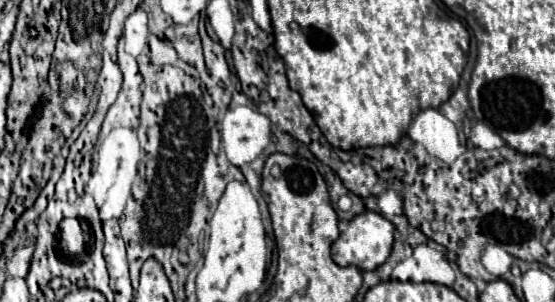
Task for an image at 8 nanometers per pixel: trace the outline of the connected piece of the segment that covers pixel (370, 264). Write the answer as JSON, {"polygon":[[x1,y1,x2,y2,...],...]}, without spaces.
{"polygon":[[363,211,349,221,347,229,333,243,333,247,331,247,333,261,341,267,355,265,363,271,371,271,371,269,379,267,381,263,385,263,385,259,389,257,391,247,393,247,393,233,395,233,395,227,383,215,379,215,375,211]]}

